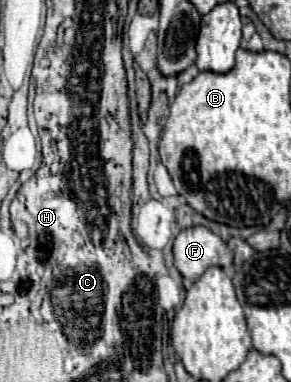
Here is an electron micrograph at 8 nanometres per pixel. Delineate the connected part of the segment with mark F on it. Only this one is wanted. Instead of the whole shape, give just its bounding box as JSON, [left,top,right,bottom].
[174,226,232,282]

